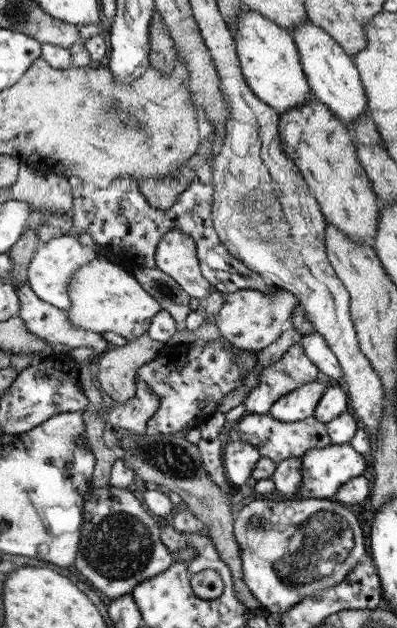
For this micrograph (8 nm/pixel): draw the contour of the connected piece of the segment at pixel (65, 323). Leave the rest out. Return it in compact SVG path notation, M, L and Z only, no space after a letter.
M28 284L23 285L17 290L20 297L20 319L24 322L26 329L30 330L32 334L42 338L50 344L66 344L69 348L92 348L93 358L98 357L102 353L108 351L111 345L102 337L102 334L94 334L90 330L76 329L69 320L68 312L62 311L60 308L55 308L45 300L42 300Z

